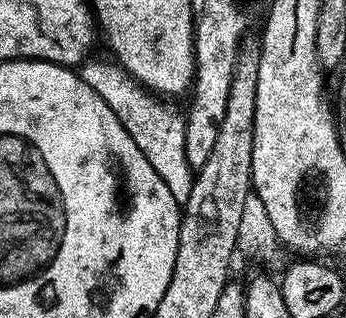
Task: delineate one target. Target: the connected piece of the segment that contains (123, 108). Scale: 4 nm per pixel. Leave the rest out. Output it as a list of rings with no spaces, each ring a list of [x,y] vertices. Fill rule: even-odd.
[[[88,58],[82,62],[78,70],[81,80],[87,82],[88,86],[108,103],[108,108],[140,148],[144,158],[148,159],[149,165],[160,178],[164,179],[165,186],[172,193],[172,198],[178,205],[184,206],[194,185],[195,175],[184,154],[186,121],[183,113],[170,105],[173,103],[164,101],[143,88],[133,76],[129,76],[121,68],[120,64],[110,60],[106,62],[94,59]]]

